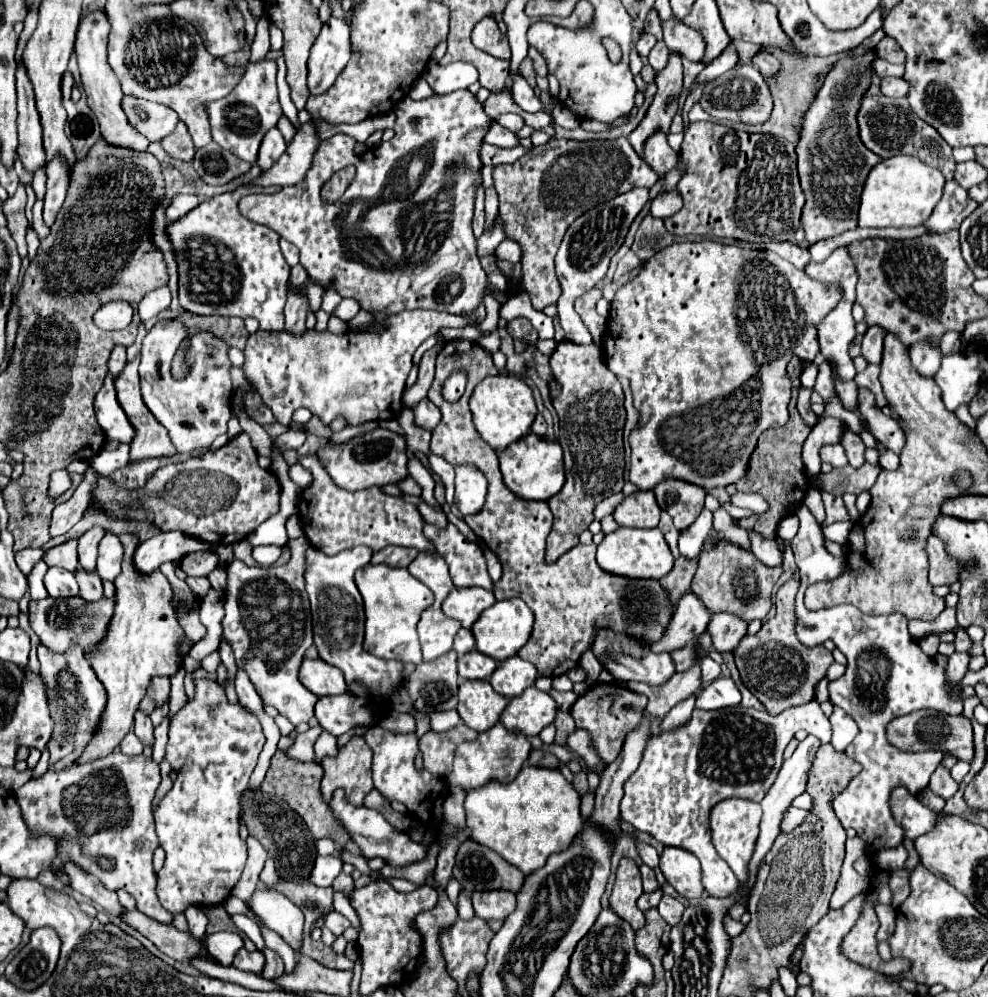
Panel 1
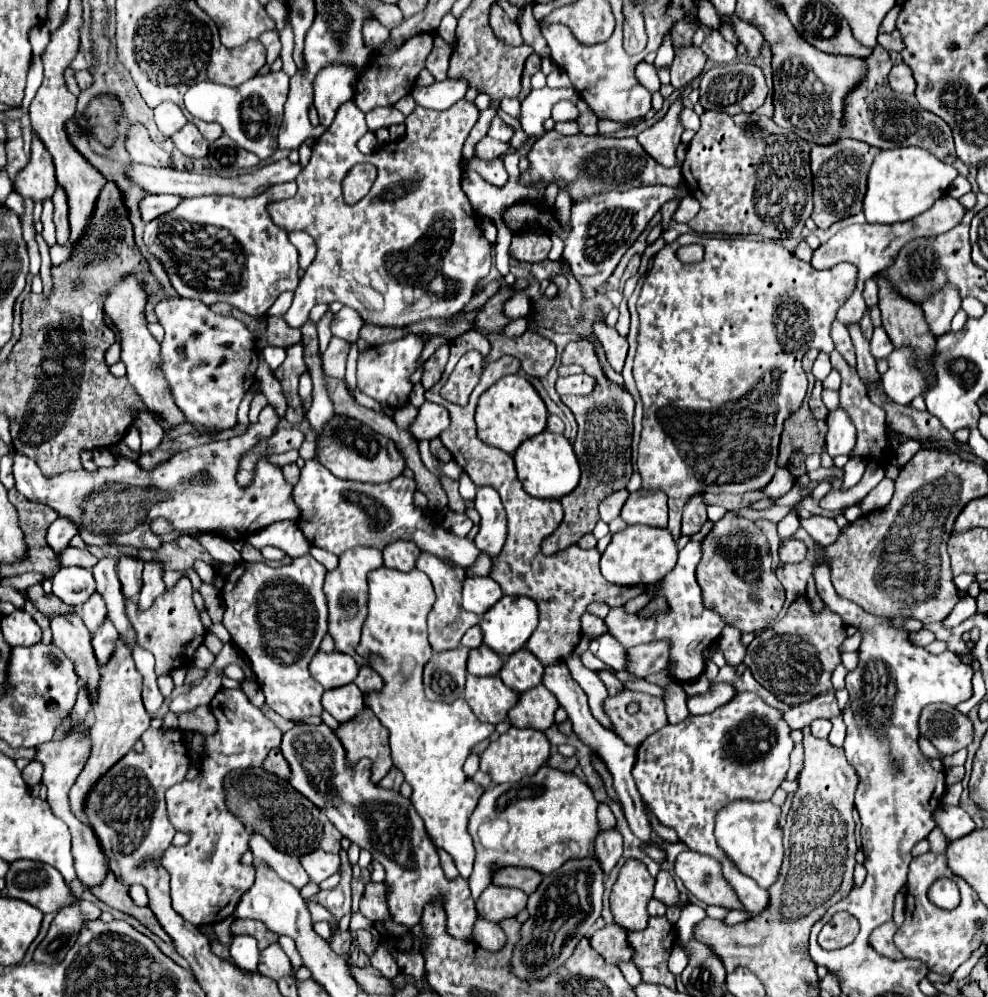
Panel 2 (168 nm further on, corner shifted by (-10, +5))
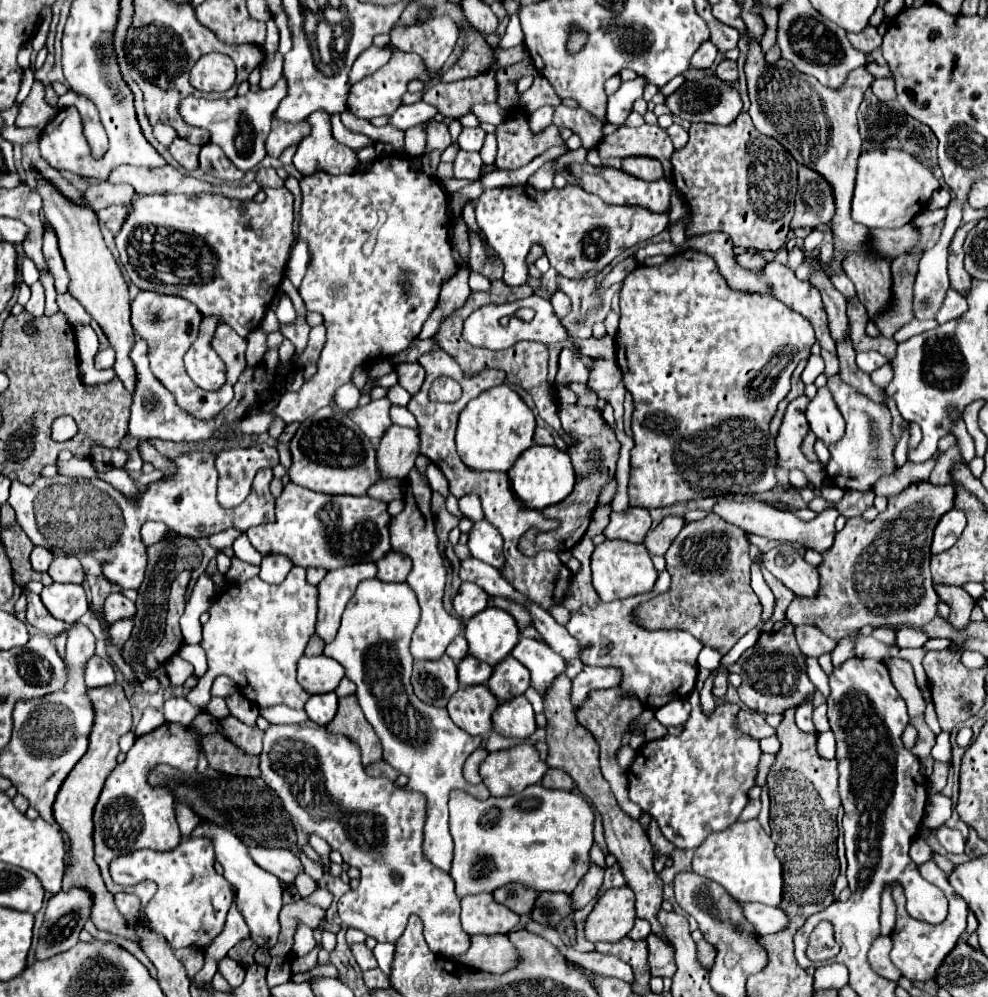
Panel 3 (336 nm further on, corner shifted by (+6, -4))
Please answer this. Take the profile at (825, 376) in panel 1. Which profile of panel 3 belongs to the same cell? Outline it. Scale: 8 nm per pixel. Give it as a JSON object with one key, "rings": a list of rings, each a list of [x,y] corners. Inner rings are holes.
{"rings":[[[838,374],[828,378],[828,390],[840,410],[840,414],[846,420],[846,434],[840,442],[832,444],[830,450],[830,462],[826,466],[826,474],[830,476],[832,484],[846,488],[846,490],[870,490],[872,484],[884,476],[892,474],[896,470],[894,466],[894,438],[890,434],[890,412],[888,408],[864,398],[856,390],[852,390],[848,384],[842,382]]]}

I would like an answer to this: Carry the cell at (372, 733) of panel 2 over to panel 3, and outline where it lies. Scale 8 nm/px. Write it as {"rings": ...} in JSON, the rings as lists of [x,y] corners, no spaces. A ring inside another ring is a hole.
{"rings":[[[346,696],[338,700],[338,712],[334,720],[326,726],[330,734],[344,734],[352,742],[356,742],[362,750],[362,764],[368,768],[370,764],[382,758],[382,748],[376,732],[366,722],[356,696]]]}

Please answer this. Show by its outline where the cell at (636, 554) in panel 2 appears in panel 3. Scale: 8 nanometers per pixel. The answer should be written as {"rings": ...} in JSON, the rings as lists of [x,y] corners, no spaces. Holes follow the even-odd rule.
{"rings":[[[604,540],[592,552],[592,586],[602,602],[646,594],[652,590],[656,578],[658,570],[654,568],[644,544],[630,544],[626,540]]]}

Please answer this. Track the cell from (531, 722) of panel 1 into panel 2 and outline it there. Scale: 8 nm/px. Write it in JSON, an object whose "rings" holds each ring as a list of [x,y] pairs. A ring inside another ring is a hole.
{"rings":[[[538,685],[520,695],[518,703],[510,709],[508,719],[514,727],[546,731],[550,725],[554,725],[556,707],[558,707],[556,697],[544,685]]]}

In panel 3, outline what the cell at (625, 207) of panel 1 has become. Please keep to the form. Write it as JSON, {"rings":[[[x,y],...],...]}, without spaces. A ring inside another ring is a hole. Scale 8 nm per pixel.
{"rings":[[[524,184],[524,186],[490,188],[490,190],[484,190],[482,196],[480,196],[478,202],[476,202],[476,220],[478,220],[480,228],[482,228],[482,234],[486,236],[486,242],[488,242],[488,244],[498,252],[498,256],[502,258],[504,268],[506,268],[506,272],[504,272],[504,282],[510,284],[510,286],[520,286],[520,284],[522,284],[522,268],[524,268],[524,260],[526,260],[528,250],[530,250],[534,244],[540,244],[540,246],[544,248],[544,254],[548,256],[550,266],[552,266],[560,276],[566,276],[566,278],[572,278],[572,280],[586,280],[586,278],[598,274],[604,266],[608,266],[608,264],[610,264],[618,254],[622,254],[626,248],[638,244],[638,242],[642,242],[642,240],[648,240],[648,238],[656,236],[658,232],[662,232],[662,230],[668,226],[668,214],[670,214],[670,210],[666,210],[664,214],[652,214],[650,210],[644,210],[644,206],[616,206],[616,204],[606,204],[602,198],[584,192],[580,186],[570,186],[570,184],[564,186],[562,190],[554,190],[554,188],[552,188],[552,190],[548,190],[548,192],[538,192],[538,190],[534,190],[532,186],[528,186],[528,184]]]}

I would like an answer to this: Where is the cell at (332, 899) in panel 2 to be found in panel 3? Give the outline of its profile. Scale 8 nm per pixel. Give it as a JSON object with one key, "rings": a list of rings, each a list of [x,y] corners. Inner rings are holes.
{"rings":[[[320,944],[310,952],[310,954],[306,954],[304,958],[300,958],[298,962],[292,962],[292,974],[296,974],[296,972],[304,972],[304,970],[312,970],[312,968],[316,968],[316,964],[318,964],[318,952],[320,952]]]}

